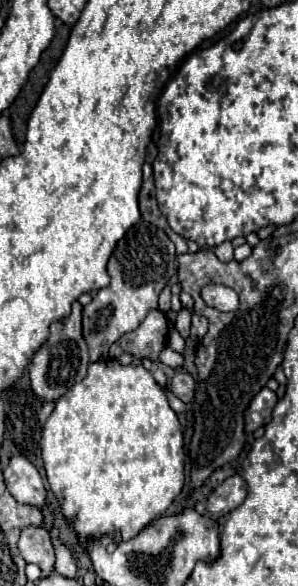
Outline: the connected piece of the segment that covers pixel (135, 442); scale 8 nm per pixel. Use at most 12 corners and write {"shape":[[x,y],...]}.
{"shape":[[91,362],[43,426],[77,540],[135,538],[185,484],[143,366]]}

